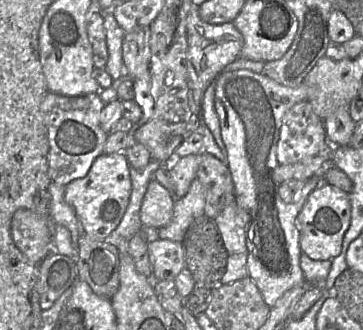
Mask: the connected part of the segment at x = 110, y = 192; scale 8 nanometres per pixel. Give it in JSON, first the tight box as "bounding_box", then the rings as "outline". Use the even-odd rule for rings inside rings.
{"bounding_box":[64,152,132,240],"outline":[[[124,152],[102,153],[93,162],[88,173],[65,185],[64,198],[74,209],[81,225],[82,232],[93,239],[110,240],[112,231],[119,225],[130,200],[132,183],[129,171],[130,164]]]}

